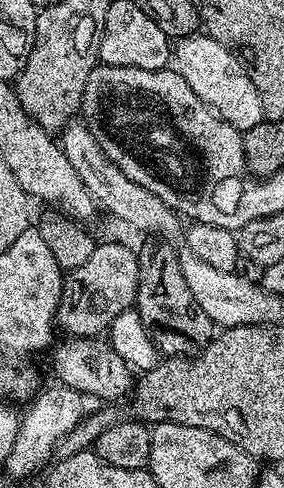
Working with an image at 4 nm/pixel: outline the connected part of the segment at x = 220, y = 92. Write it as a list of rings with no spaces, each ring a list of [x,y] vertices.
[[[207,34],[184,36],[174,44],[175,71],[190,82],[190,90],[194,90],[204,104],[243,134],[261,124],[266,117],[262,110],[262,98],[258,98],[249,69],[236,61],[236,55],[228,45],[219,44]]]

